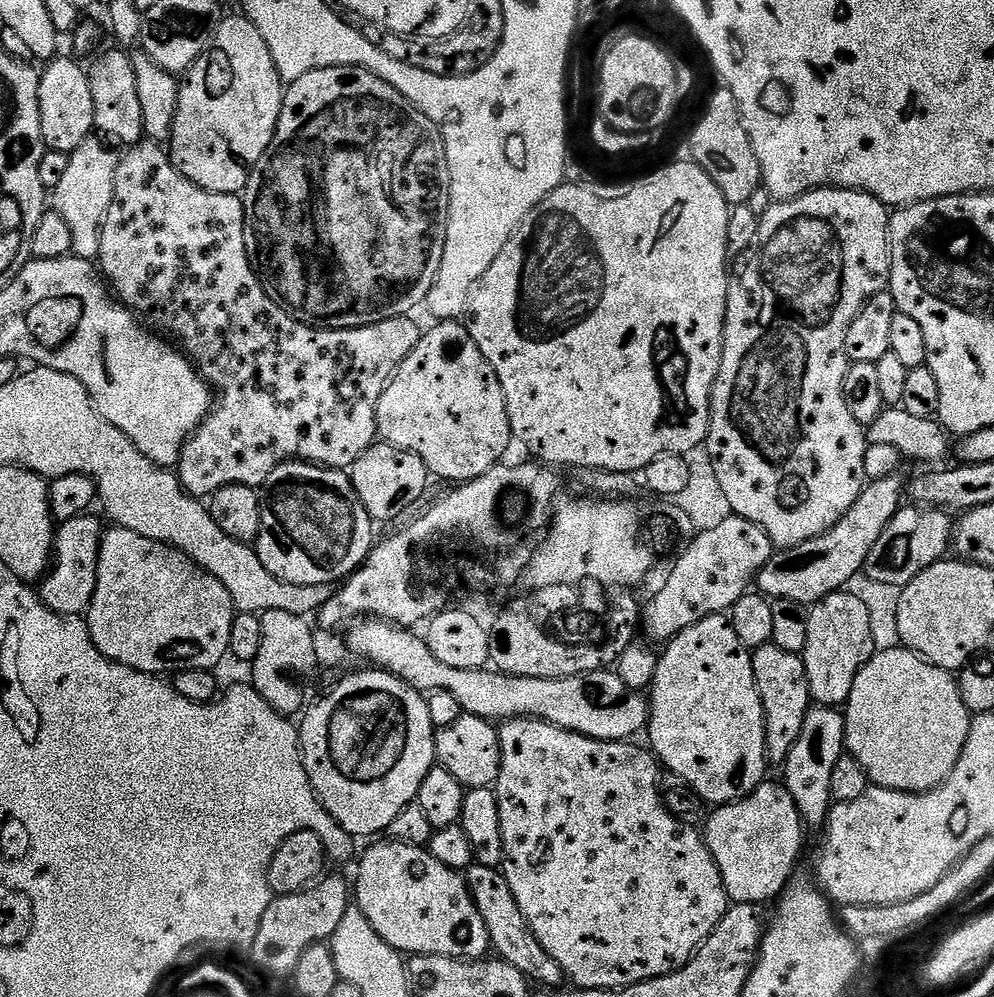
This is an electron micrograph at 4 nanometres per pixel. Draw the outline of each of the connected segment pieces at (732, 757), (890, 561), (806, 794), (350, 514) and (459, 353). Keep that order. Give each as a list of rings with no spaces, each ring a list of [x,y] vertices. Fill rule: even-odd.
[[[724,614],[702,618],[697,624],[676,633],[667,644],[664,656],[662,652],[656,661],[656,673],[650,685],[647,743],[657,761],[667,771],[669,768],[675,779],[689,784],[705,805],[741,803],[760,789],[770,769],[764,711],[754,682],[752,652],[738,642],[731,619]]]
[[[904,506],[896,513],[894,519],[888,523],[882,538],[874,542],[874,550],[864,563],[863,579],[877,584],[880,588],[896,588],[902,590],[922,570],[926,570],[931,564],[937,564],[945,559],[949,551],[950,541],[954,535],[954,520],[944,510],[921,510],[916,506]]]
[[[823,706],[809,707],[802,722],[802,734],[798,734],[798,742],[794,742],[788,759],[782,765],[783,783],[809,825],[825,823],[829,807],[833,803],[830,774],[834,770],[834,762],[838,762],[845,752],[843,711]]]
[[[288,484],[273,496],[265,495],[260,506],[260,534],[254,549],[262,566],[276,579],[294,586],[319,586],[337,583],[352,575],[374,547],[374,522],[351,495],[343,496],[320,484]]]
[[[440,322],[435,326],[437,328],[432,328],[429,332],[427,329],[421,335],[420,340],[414,346],[414,350],[401,362],[396,370],[396,375],[384,387],[384,393],[378,402],[378,410],[376,411],[376,431],[383,443],[391,444],[394,448],[401,448],[403,452],[412,452],[418,458],[422,458],[422,462],[433,477],[441,476],[444,480],[456,480],[452,482],[476,480],[479,476],[486,474],[491,468],[495,468],[497,464],[501,463],[505,459],[504,451],[507,450],[508,444],[513,443],[512,427],[508,421],[504,391],[496,377],[496,371],[488,365],[482,350],[478,350],[478,346],[472,340],[472,335],[468,333],[468,329],[463,323],[460,325],[460,322]]]

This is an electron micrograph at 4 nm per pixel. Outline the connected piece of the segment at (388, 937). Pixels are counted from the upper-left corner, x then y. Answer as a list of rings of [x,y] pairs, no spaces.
[[[376,844],[360,860],[360,873],[354,880],[354,904],[370,922],[376,933],[391,948],[412,956],[448,956],[461,962],[480,962],[490,952],[486,922],[474,906],[464,877],[455,868],[442,866],[431,852],[413,844]]]

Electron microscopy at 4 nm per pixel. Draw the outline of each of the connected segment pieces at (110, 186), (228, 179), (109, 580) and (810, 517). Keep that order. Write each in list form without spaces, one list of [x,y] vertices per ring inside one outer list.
[[[96,138],[83,140],[68,156],[66,174],[62,174],[62,182],[58,182],[50,196],[51,207],[52,204],[56,207],[53,208],[55,215],[64,220],[70,232],[72,252],[84,260],[95,261],[100,255],[100,232],[104,228],[104,219],[114,194],[118,156],[111,152],[111,147],[103,146],[108,147]]]
[[[247,19],[224,24],[216,32],[216,41],[213,44],[211,41],[204,55],[192,63],[183,80],[178,88],[180,92],[170,137],[172,164],[186,180],[207,192],[243,193],[248,186],[250,169],[263,158],[274,138],[284,101],[285,89],[268,48]]]
[[[109,527],[108,533],[100,536],[100,553],[96,563],[96,589],[92,595],[92,603],[88,605],[86,613],[86,627],[88,637],[92,639],[92,645],[100,651],[101,656],[112,661],[113,664],[121,664],[124,668],[132,668],[135,672],[147,672],[149,676],[159,677],[160,672],[172,672],[179,674],[182,672],[206,672],[216,670],[216,667],[223,662],[224,656],[229,655],[230,646],[230,626],[234,619],[234,609],[232,598],[226,590],[226,586],[220,580],[205,572],[183,554],[167,544],[159,544],[156,541],[144,540],[130,530]]]
[[[814,188],[810,192],[803,192],[801,196],[795,196],[793,200],[769,203],[766,214],[758,220],[762,226],[762,234],[776,232],[778,224],[794,218],[800,212],[828,218],[840,230],[844,238],[844,248],[846,248],[846,270],[844,270],[844,278],[838,280],[842,288],[748,288],[748,286],[740,288],[735,282],[729,283],[728,309],[724,319],[724,353],[720,359],[716,385],[712,388],[712,413],[708,423],[706,441],[708,458],[712,462],[714,474],[717,475],[718,485],[722,488],[727,501],[730,502],[733,513],[757,523],[770,536],[775,547],[780,550],[797,548],[798,545],[831,530],[848,513],[850,506],[858,502],[860,493],[866,487],[864,463],[869,442],[865,429],[858,422],[854,422],[854,414],[850,414],[848,409],[848,397],[844,395],[844,383],[850,367],[849,358],[844,352],[844,343],[854,318],[861,312],[864,305],[874,299],[879,292],[888,288],[888,279],[892,269],[892,250],[888,247],[890,209],[880,200],[874,202],[874,197],[870,193],[854,192],[851,188]]]

